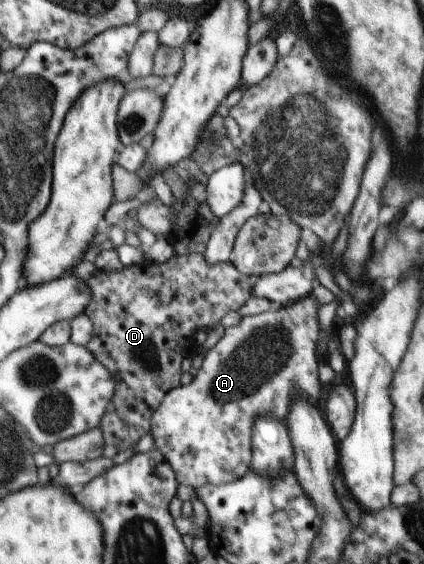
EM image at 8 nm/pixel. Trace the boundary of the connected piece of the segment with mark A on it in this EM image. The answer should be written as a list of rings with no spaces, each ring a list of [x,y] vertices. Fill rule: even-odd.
[[[311,293],[305,298],[289,303],[287,306],[276,306],[262,314],[242,317],[237,325],[225,328],[223,337],[206,353],[203,363],[191,383],[188,385],[181,385],[167,392],[167,395],[165,395],[163,401],[159,404],[159,407],[152,415],[150,433],[154,437],[156,447],[161,450],[165,459],[174,469],[179,484],[192,485],[194,488],[199,488],[205,484],[218,486],[241,479],[248,472],[250,467],[252,460],[252,429],[255,420],[259,416],[271,416],[272,418],[277,418],[285,423],[287,414],[290,410],[292,398],[294,397],[294,394],[297,393],[303,393],[307,399],[311,399],[311,403],[317,405],[317,401],[319,401],[319,397],[321,397],[319,359],[317,359],[317,345],[319,345],[319,323],[317,323],[317,311],[319,311],[320,307],[321,304],[319,304],[315,296]]]

